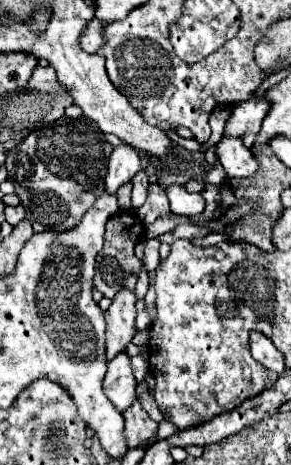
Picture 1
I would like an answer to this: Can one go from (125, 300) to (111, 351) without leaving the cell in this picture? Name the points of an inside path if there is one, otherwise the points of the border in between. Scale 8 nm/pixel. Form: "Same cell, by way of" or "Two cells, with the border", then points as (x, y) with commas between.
Same cell, by way of (117, 327)

